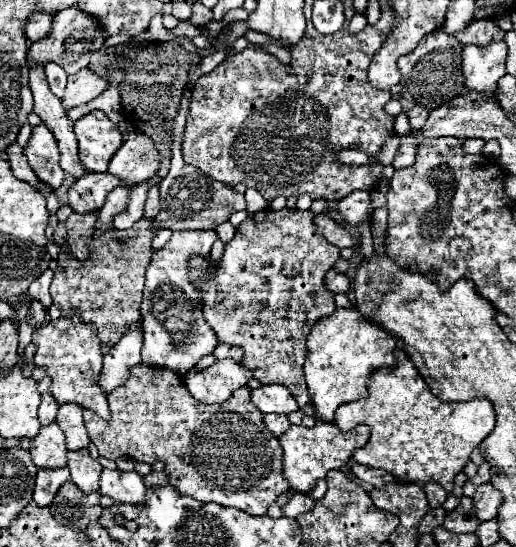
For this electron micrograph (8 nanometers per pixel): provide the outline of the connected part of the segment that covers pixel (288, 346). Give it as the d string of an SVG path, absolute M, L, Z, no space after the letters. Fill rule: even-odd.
M265 208L261 212L255 212L251 214L245 222L241 222L241 226L237 228L237 234L231 242L225 244L225 250L223 250L223 256L219 258L217 262L217 268L215 268L215 262L209 258L209 256L191 256L191 284L195 284L203 296L203 316L207 320L207 324L213 328L215 336L219 342L227 342L227 344L237 344L245 350L245 356L243 356L243 364L253 372L253 378L257 378L261 384L281 384L285 388L291 390L291 396L295 396L299 408L307 414L307 416L315 416L315 410L311 406L311 398L309 398L309 392L307 392L307 386L305 386L305 376L303 376L303 362L305 362L305 340L311 332L311 326L321 320L323 316L329 316L333 310L335 310L335 300L333 300L333 292L327 290L327 286L323 284L325 280L325 272L339 260L339 248L329 244L327 238L317 230L317 226L313 224L313 218L317 214L313 214L311 210L299 210L299 208L283 208L283 210L271 210L271 208Z

